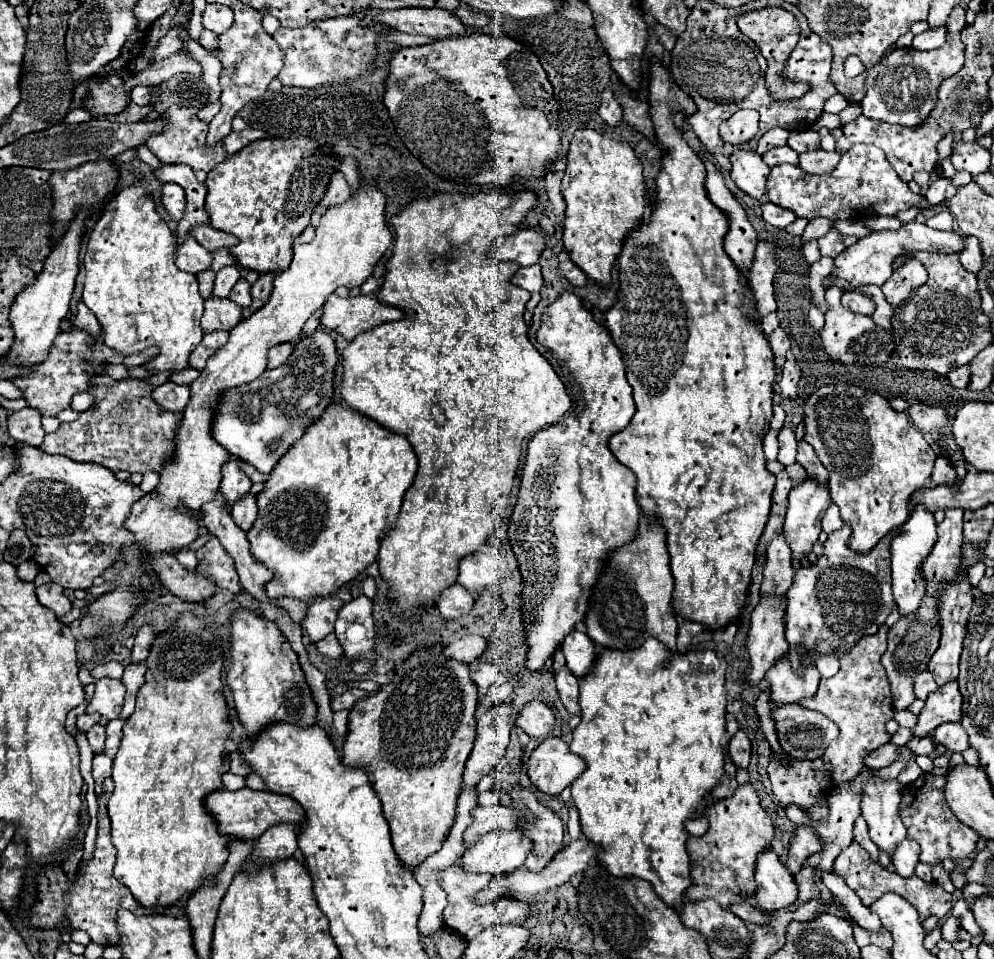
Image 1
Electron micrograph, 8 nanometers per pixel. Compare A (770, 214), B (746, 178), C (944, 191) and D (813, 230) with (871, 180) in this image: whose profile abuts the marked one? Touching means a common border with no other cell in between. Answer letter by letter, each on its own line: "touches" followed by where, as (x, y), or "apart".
A: touches (781, 207)
B: touches (766, 183)
C: touches (929, 201)
D: touches (823, 217)

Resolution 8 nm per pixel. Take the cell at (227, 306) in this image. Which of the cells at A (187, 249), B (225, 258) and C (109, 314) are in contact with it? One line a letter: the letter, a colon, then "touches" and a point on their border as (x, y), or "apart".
A: apart
B: apart
C: touches (201, 317)

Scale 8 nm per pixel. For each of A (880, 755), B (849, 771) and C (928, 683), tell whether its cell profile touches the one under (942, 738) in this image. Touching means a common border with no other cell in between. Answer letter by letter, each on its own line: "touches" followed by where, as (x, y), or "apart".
A: apart
B: apart
C: apart

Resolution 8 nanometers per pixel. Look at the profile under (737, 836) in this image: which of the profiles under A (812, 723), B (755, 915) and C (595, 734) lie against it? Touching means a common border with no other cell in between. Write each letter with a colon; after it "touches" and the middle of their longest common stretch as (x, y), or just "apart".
A: apart
B: touches (736, 902)
C: touches (690, 867)

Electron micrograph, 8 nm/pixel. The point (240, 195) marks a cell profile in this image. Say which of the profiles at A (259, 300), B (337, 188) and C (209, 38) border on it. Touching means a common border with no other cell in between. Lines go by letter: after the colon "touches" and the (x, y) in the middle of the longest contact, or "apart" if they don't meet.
A: touches (267, 272)
B: touches (326, 188)
C: apart

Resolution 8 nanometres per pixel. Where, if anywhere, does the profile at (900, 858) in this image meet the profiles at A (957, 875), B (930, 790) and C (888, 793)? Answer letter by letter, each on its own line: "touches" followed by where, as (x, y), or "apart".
A: apart
B: touches (917, 843)
C: touches (897, 844)

